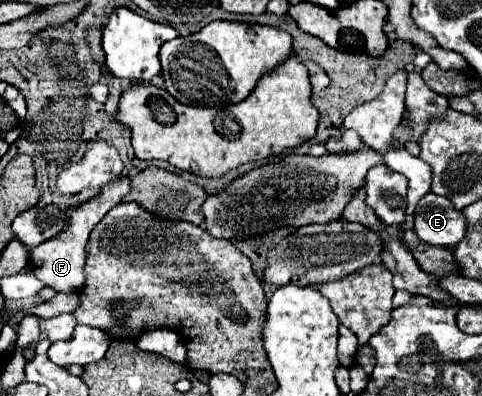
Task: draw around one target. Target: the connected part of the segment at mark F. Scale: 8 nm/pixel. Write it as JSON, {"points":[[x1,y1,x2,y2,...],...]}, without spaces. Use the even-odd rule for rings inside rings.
{"points":[[127,178,113,180,113,184,109,184,109,188,103,188,99,196,91,198,89,202,85,202,77,208,69,208,69,228,61,236,55,236,53,240,47,240,45,244,39,244,37,248,31,250,33,264,29,264,27,272,33,272,45,286,53,288,55,292,77,292,79,288,83,288,83,284,85,284,85,274,83,274,85,244,89,240,89,232,101,222,101,218,113,206,117,206,123,200,123,196,129,192,129,188,131,188,131,182]]}

